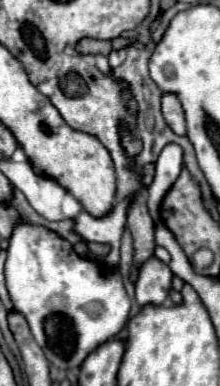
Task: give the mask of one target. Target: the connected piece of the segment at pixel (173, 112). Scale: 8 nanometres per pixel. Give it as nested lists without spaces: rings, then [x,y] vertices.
[[[164,93],[162,95],[162,113],[164,113],[164,119],[168,123],[168,127],[184,137],[186,135],[186,125],[184,125],[184,111],[176,99],[176,95],[170,95],[170,93]]]

